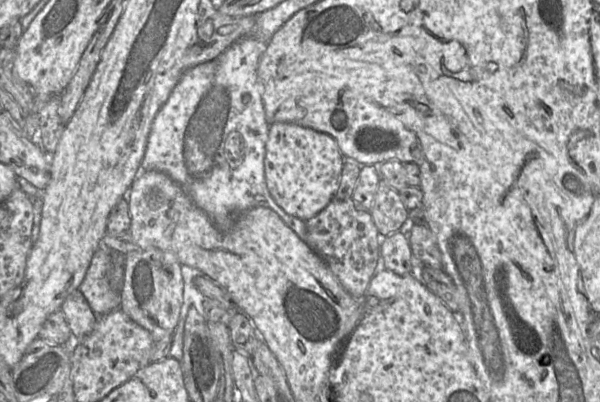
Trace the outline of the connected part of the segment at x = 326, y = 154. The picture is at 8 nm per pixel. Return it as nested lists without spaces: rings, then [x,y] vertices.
[[[275,122],[269,126],[265,146],[264,175],[274,201],[289,215],[307,221],[334,198],[345,158],[333,137],[295,123]]]

